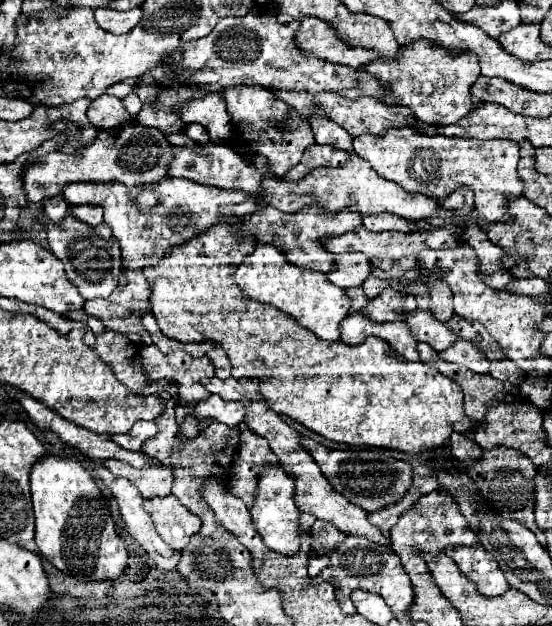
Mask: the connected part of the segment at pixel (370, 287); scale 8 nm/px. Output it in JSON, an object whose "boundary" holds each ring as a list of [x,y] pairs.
{"boundary":[[[368,277],[364,283],[362,283],[362,289],[364,289],[364,293],[366,293],[366,297],[368,299],[374,299],[376,295],[380,295],[382,293],[382,289],[386,289],[390,283],[386,281],[386,279],[378,279],[378,277]]]}

